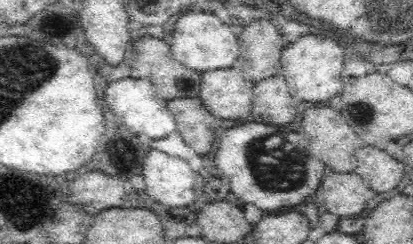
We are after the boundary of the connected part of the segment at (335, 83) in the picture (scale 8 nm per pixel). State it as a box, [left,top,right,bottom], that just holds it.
[281,35,343,101]

